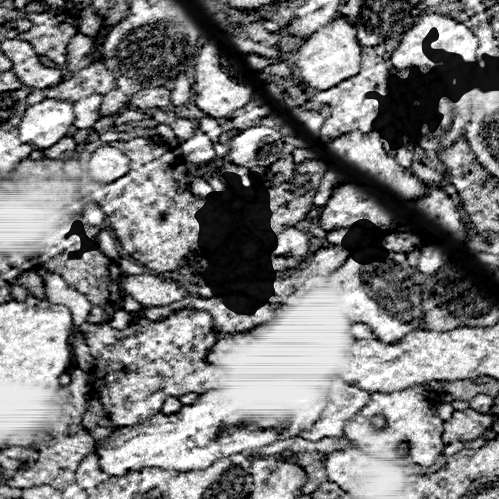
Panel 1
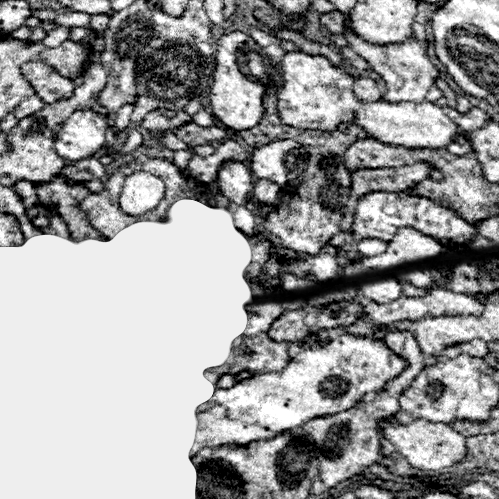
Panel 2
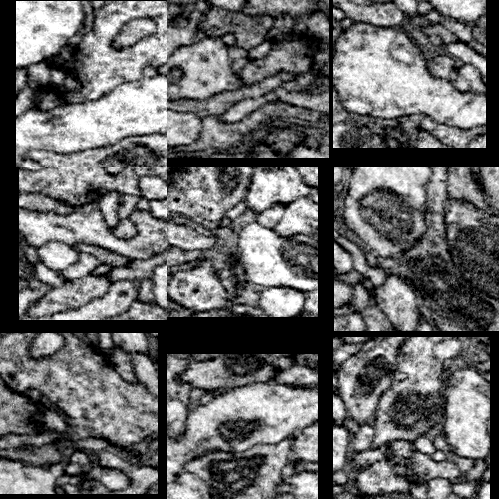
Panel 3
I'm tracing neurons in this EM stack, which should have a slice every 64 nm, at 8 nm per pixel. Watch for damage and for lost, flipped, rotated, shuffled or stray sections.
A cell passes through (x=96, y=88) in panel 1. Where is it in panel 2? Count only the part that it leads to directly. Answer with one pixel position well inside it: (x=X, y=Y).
(x=129, y=31)

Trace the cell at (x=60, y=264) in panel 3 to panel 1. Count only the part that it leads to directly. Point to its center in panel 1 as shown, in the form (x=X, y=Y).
(x=432, y=259)

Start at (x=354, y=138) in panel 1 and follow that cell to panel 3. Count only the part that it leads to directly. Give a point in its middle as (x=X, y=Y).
(x=379, y=72)

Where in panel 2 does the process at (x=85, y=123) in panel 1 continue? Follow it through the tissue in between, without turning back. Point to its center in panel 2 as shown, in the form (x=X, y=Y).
(x=123, y=118)

